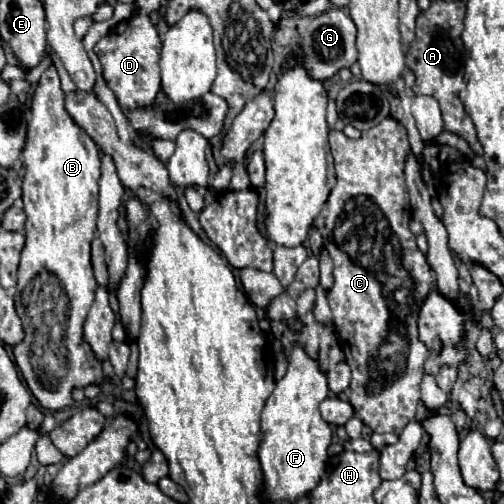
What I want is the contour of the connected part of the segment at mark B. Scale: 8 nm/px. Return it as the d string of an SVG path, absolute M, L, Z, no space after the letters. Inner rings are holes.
M54 66L40 78L30 114L32 120L22 150L26 168L22 180L26 244L18 266L18 290L14 292L16 312L24 322L26 336L14 346L14 358L36 400L46 410L56 412L71 407L72 388L84 388L90 382L102 380L100 360L82 342L82 320L94 300L96 288L90 260L98 214L100 150L66 114L64 94ZM32 320L38 320L38 324L32 326ZM38 362L48 364L48 368L38 368Z

